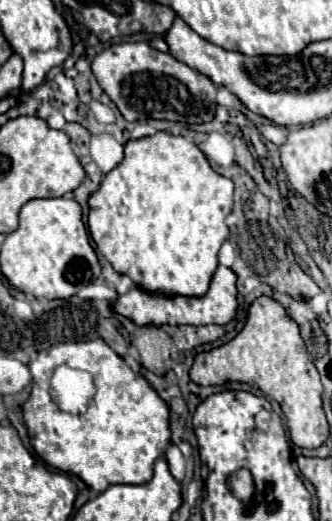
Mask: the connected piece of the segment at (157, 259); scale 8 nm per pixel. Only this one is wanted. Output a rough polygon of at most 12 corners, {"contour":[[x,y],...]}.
{"contour":[[157,132],[89,198],[115,272],[203,296],[233,182]]}

